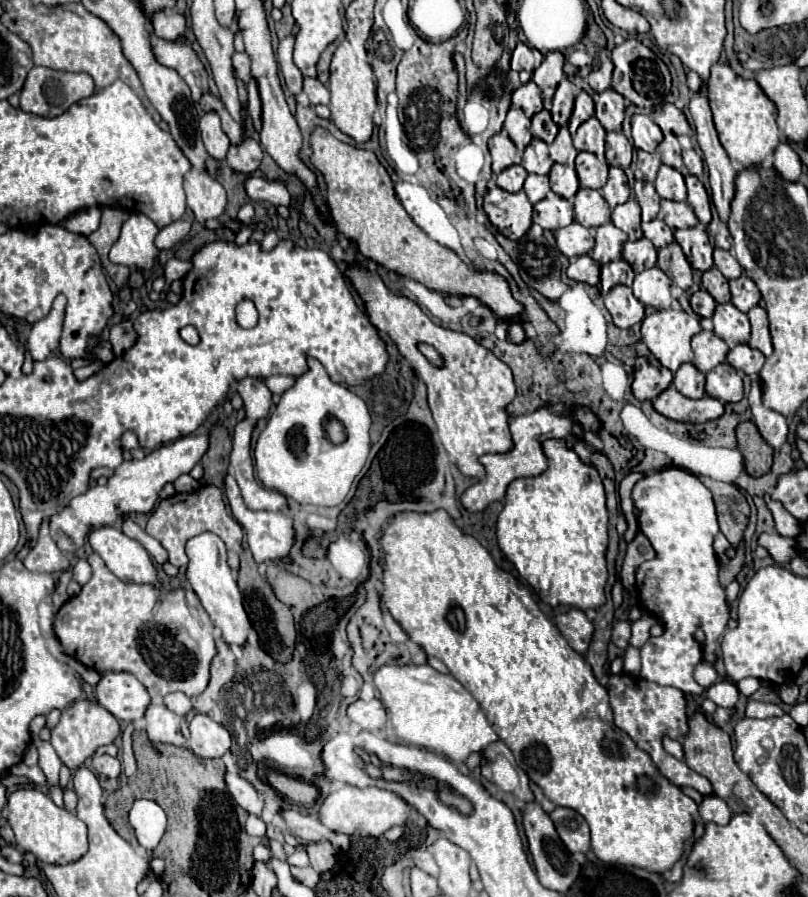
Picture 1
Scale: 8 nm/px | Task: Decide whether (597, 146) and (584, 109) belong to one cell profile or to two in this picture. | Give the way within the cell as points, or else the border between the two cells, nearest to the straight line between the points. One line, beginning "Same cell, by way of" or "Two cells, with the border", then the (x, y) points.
Two cells, with the border (572, 135), (577, 131), (579, 126), (582, 125), (582, 123), (584, 123), (585, 121), (592, 118), (595, 115)

